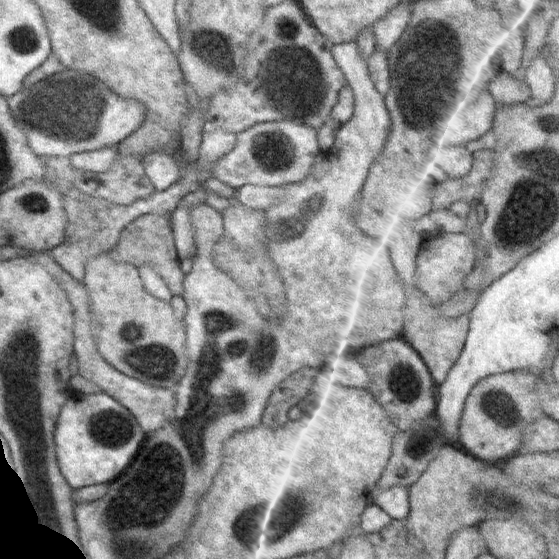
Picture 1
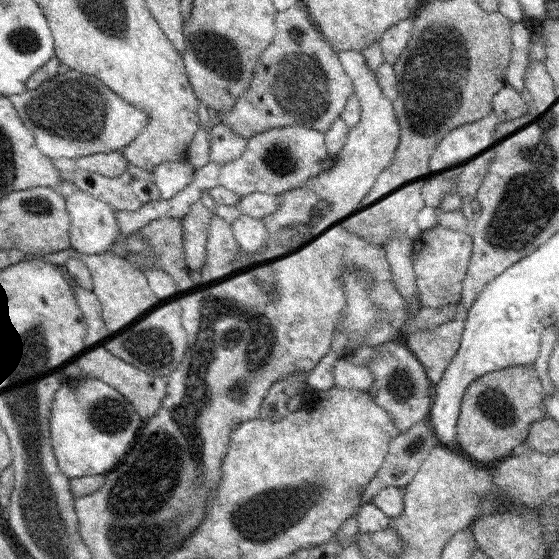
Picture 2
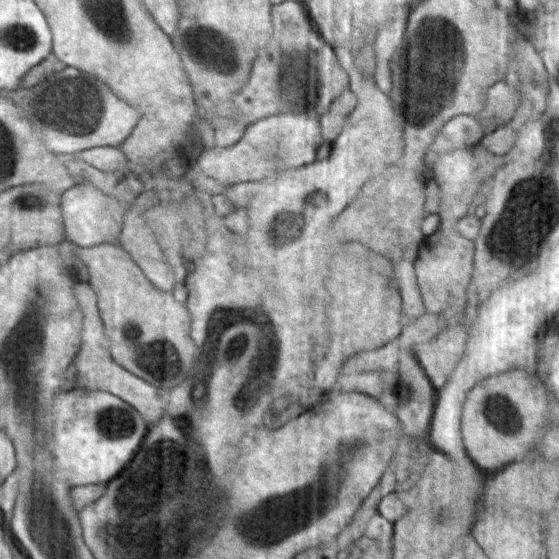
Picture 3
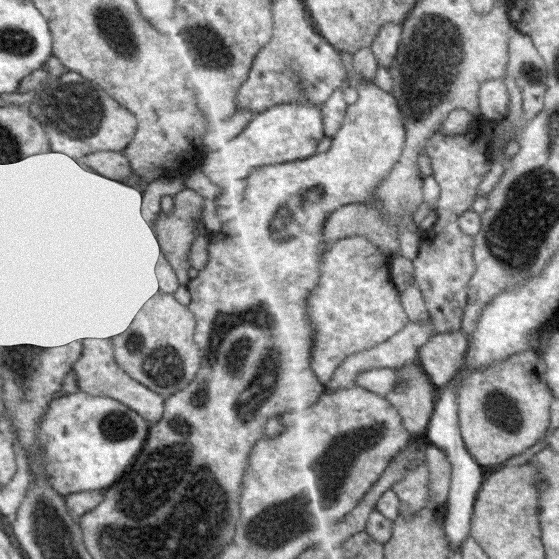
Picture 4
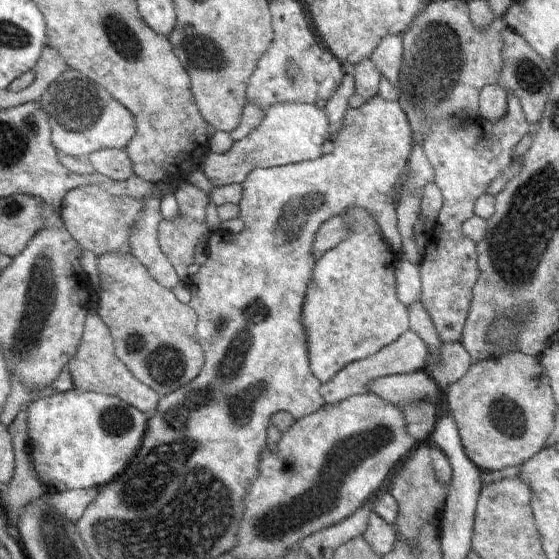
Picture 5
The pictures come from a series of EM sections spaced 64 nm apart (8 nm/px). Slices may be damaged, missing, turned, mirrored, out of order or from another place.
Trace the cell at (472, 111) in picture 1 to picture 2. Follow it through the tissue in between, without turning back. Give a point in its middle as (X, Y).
(462, 143)

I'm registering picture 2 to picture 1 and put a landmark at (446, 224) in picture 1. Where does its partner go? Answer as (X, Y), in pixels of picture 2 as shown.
(440, 222)

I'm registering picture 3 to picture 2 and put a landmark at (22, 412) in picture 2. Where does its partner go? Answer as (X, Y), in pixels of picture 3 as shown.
(27, 421)

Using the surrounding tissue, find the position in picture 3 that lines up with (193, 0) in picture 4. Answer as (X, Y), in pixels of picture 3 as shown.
(194, 4)

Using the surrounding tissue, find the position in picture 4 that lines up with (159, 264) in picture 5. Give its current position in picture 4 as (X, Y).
(160, 268)

